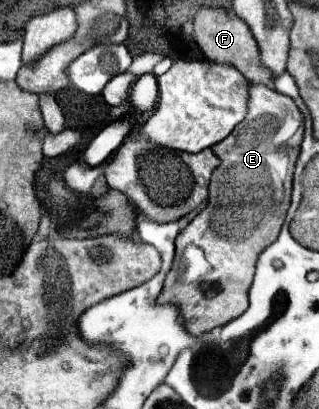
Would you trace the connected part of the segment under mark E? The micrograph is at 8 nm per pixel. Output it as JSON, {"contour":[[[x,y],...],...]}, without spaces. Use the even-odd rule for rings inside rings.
{"contour":[[[253,84],[249,88],[249,112],[245,120],[237,124],[237,128],[225,140],[213,146],[213,152],[219,156],[221,166],[211,176],[207,208],[199,212],[195,220],[189,222],[189,226],[177,236],[177,256],[173,262],[173,272],[167,278],[167,284],[171,284],[159,298],[161,302],[179,306],[183,326],[189,334],[201,336],[205,332],[211,332],[215,326],[225,326],[247,310],[247,292],[253,282],[259,252],[277,240],[291,204],[291,196],[283,194],[289,194],[287,180],[293,178],[301,140],[303,114],[297,104],[277,90]],[[253,120],[255,128],[259,128],[255,130],[255,136]],[[191,242],[205,250],[205,258],[213,266],[213,272],[209,280],[205,278],[195,284],[183,284],[183,252]]]}

